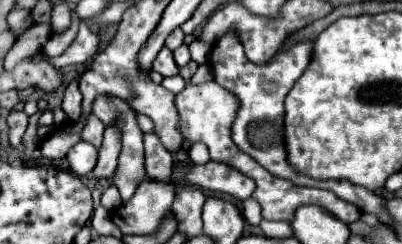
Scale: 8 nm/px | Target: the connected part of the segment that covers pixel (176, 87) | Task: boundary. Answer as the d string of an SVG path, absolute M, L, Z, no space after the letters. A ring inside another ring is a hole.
M170 76L170 78L164 78L162 80L162 86L168 88L172 94L178 94L186 88L186 80L182 76Z

